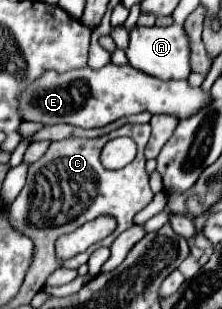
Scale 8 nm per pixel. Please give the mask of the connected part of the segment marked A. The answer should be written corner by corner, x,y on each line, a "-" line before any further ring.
174,21
170,27
134,27
130,31
130,43
126,49
128,63
152,77
168,79
186,79
190,75
190,47
182,27
184,21

